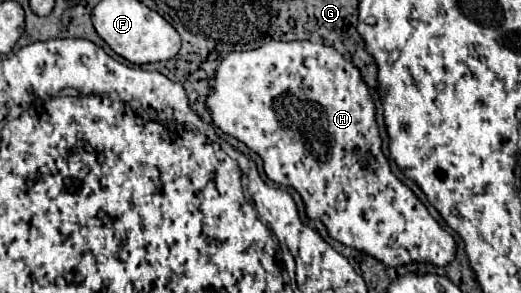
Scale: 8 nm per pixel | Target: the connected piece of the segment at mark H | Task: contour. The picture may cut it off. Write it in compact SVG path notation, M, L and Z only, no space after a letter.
M267 40L267 44L249 52L229 52L209 80L209 88L211 94L205 104L213 122L261 156L269 180L295 188L305 202L307 216L321 220L331 238L391 268L413 262L443 268L455 260L455 238L443 230L413 190L391 172L389 160L381 150L377 112L367 82L359 68L337 48L309 40Z

